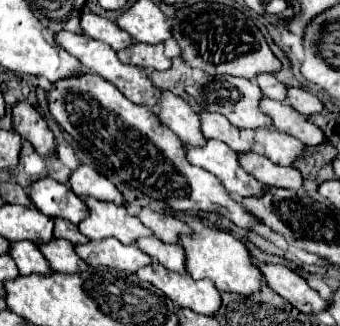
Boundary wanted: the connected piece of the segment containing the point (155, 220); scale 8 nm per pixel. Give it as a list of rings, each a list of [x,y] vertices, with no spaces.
[[[146,208],[140,212],[140,220],[144,226],[148,226],[152,230],[152,234],[156,238],[160,238],[162,242],[168,242],[168,244],[178,244],[180,236],[194,234],[192,228],[186,226],[186,222],[180,222],[174,216],[164,216],[164,214],[146,210]]]

